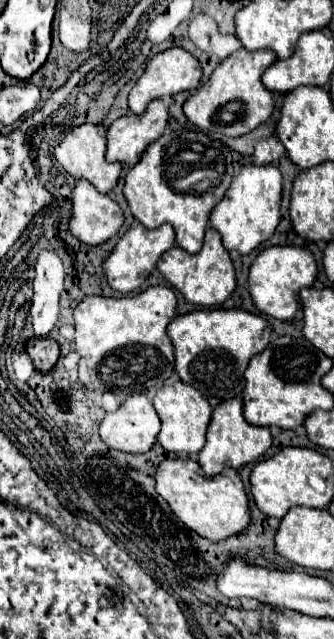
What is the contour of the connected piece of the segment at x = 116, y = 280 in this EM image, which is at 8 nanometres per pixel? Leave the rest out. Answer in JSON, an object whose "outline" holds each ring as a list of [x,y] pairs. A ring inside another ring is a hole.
{"outline":[[[141,224],[131,226],[131,228],[123,234],[123,238],[115,244],[115,248],[113,248],[113,252],[107,256],[107,260],[103,262],[103,272],[105,272],[107,284],[109,284],[113,290],[123,292],[123,294],[139,288],[139,286],[145,282],[145,278],[151,274],[151,270],[155,268],[155,262],[161,258],[161,254],[175,246],[173,240],[175,240],[175,236],[173,236],[173,228],[171,228],[169,224],[167,224],[167,226],[163,224],[163,226],[159,226],[157,230],[147,230],[147,228],[143,228]]]}

